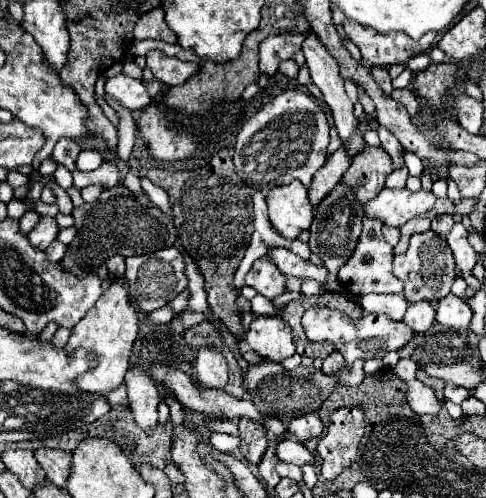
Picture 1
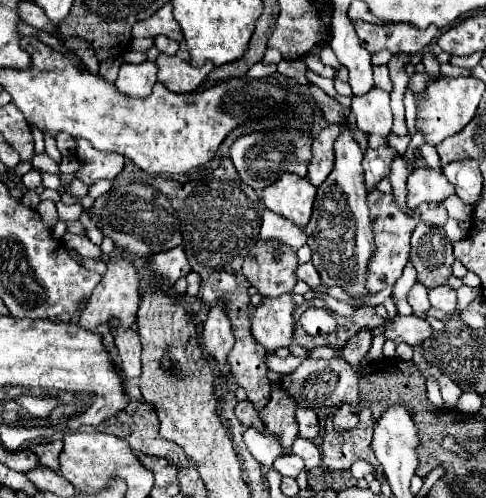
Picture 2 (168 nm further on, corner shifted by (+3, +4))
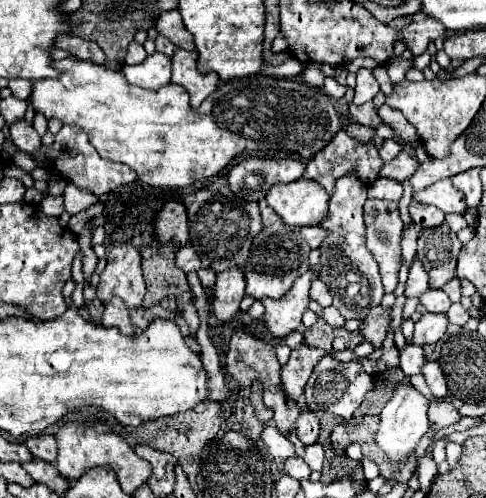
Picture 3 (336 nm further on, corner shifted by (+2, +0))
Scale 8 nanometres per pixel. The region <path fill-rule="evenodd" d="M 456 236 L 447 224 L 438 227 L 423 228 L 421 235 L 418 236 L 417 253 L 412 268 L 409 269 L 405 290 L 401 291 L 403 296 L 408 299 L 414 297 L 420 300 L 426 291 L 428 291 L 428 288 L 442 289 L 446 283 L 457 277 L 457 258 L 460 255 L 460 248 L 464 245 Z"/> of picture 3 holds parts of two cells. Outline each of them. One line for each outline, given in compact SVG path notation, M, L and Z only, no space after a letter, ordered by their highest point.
M447 224L423 228L418 236L415 258L426 270L431 289L442 289L457 277L457 258L464 245L456 236Z
M414 259L412 268L409 269L408 281L405 284L405 290L401 291L401 294L408 299L414 297L420 300L428 291L429 276L419 263L419 259Z

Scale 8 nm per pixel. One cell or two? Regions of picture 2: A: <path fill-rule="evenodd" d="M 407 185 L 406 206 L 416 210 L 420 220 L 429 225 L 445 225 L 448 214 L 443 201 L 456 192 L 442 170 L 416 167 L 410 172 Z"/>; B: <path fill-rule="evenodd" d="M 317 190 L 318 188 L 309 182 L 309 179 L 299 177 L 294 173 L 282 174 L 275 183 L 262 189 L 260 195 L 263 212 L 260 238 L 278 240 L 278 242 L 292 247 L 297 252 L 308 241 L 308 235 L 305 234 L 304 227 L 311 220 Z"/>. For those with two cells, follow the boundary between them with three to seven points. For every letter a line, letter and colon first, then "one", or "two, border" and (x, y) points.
A: two, border (442, 202), (423, 201), (416, 209)
B: two, border (263, 209), (272, 210), (303, 228)

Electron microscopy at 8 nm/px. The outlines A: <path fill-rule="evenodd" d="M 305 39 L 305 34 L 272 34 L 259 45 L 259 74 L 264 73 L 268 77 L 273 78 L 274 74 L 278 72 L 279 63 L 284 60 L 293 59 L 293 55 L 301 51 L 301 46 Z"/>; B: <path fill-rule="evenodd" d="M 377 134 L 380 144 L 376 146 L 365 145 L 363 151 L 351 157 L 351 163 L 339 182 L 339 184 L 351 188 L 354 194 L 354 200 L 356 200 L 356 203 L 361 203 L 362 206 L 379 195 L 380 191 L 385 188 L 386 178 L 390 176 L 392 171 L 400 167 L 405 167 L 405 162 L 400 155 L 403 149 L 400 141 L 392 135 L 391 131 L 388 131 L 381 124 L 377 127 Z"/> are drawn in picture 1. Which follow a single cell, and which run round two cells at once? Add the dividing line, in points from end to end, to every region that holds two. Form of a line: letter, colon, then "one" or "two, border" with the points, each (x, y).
A: one
B: two, border (380, 143), (391, 159), (392, 166), (395, 169)

